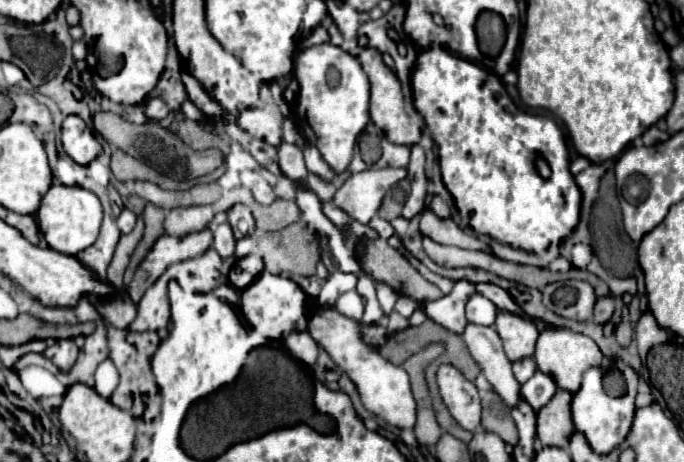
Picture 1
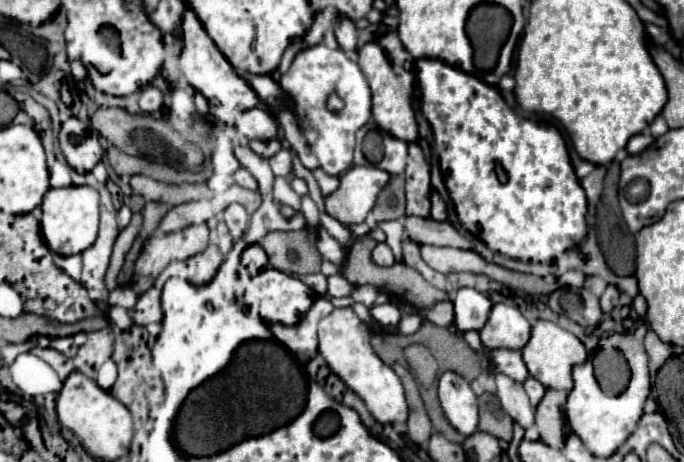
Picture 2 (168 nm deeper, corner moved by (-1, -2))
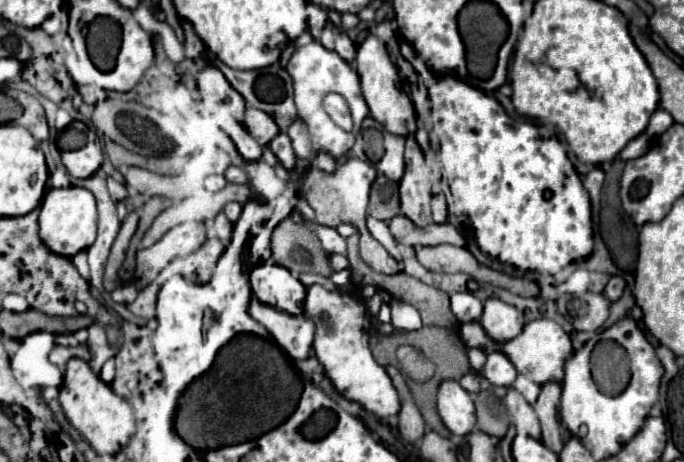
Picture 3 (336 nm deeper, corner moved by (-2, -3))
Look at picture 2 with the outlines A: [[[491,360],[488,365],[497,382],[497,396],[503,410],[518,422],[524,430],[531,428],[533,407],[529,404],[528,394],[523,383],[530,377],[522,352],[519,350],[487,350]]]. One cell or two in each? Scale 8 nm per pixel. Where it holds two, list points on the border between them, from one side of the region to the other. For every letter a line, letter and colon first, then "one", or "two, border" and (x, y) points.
A: two, border (494, 373), (505, 373), (513, 380), (522, 383)

